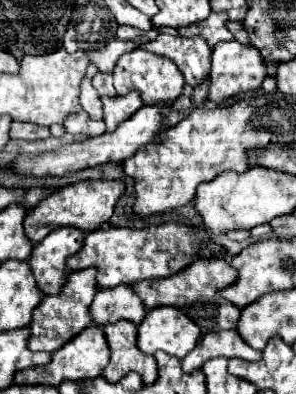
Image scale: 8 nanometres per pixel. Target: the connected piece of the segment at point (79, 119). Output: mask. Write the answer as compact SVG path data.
M84 110L68 116L68 120L64 122L64 128L68 134L84 134L84 136L100 136L106 132L104 122L92 120Z

